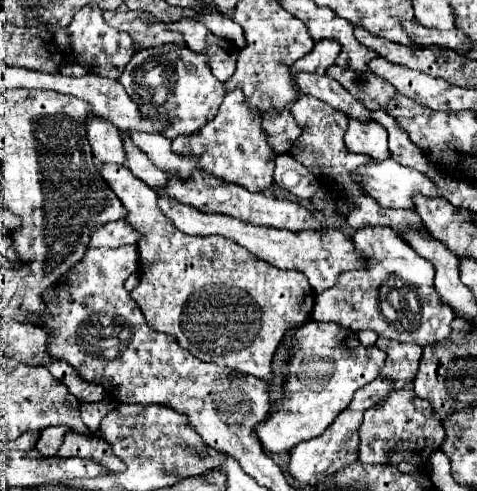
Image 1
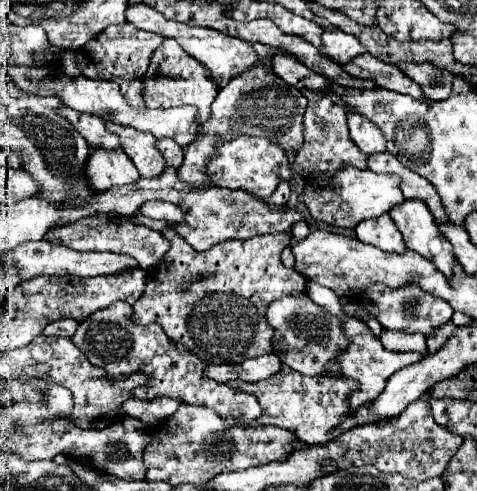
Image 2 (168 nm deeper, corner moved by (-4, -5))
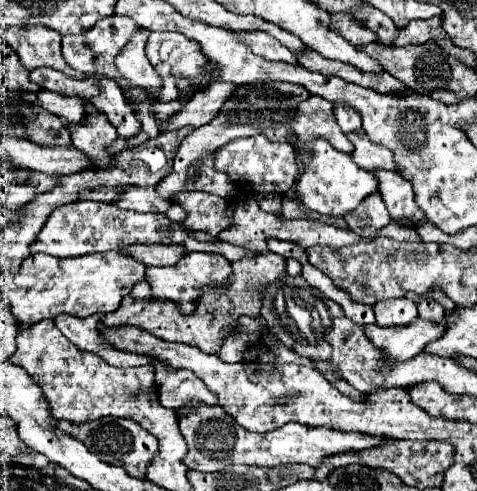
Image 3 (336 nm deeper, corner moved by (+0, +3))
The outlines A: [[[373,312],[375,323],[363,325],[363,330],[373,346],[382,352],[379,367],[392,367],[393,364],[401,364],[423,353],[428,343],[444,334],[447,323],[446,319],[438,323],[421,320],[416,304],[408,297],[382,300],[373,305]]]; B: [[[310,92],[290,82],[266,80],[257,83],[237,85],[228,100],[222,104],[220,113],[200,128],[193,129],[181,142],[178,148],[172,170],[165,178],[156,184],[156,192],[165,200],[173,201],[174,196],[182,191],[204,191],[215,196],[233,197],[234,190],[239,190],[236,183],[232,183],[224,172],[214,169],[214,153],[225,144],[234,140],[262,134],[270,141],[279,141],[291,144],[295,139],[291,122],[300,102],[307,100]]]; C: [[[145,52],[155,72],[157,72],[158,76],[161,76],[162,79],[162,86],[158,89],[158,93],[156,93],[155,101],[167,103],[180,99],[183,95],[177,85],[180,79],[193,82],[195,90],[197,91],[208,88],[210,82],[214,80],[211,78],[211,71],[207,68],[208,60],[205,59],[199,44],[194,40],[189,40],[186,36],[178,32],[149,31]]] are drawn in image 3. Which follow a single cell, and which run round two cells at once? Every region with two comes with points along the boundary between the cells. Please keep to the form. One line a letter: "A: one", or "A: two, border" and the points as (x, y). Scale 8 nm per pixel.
A: two, border (418, 316), (410, 323), (399, 326), (381, 327), (374, 323)
B: one
C: one

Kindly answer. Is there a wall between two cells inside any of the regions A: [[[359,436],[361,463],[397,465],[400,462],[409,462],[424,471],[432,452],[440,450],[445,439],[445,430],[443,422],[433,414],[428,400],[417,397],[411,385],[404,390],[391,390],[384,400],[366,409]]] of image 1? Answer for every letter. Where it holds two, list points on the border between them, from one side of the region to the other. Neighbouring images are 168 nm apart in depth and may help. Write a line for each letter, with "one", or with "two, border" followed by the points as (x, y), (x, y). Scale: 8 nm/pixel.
A: one

